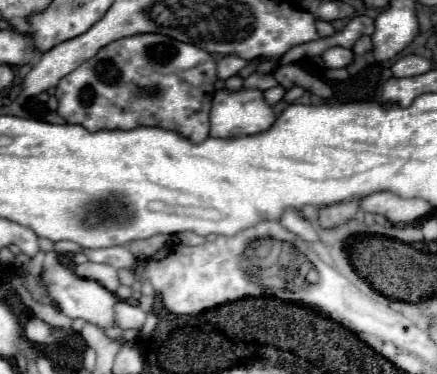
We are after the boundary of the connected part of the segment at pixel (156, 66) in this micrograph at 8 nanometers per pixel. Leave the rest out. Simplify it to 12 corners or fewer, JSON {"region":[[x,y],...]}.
{"region":[[147,33],[57,85],[87,131],[209,137],[215,61]]}

